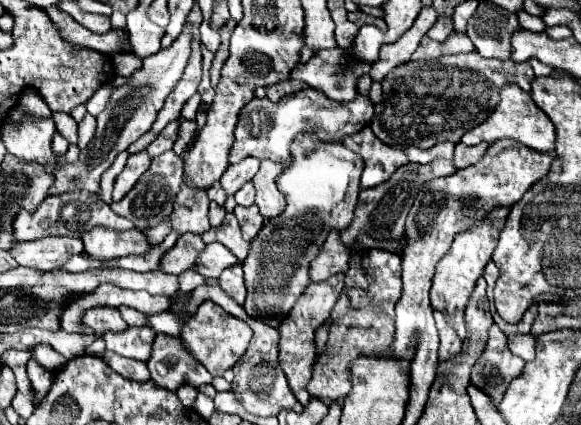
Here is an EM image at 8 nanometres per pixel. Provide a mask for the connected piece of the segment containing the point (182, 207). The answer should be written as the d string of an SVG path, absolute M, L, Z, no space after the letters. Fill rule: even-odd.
M184 180L182 190L178 192L174 202L174 212L170 214L170 222L178 234L204 234L210 228L206 190L194 188L194 184Z

